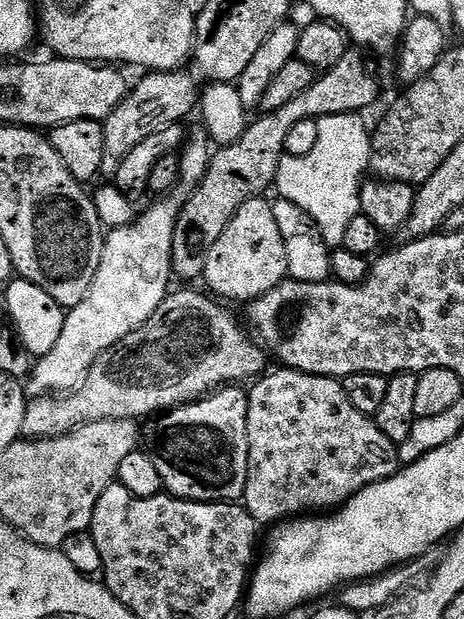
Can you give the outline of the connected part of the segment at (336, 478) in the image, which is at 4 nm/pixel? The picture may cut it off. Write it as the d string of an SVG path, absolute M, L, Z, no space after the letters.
M292 368L278 371L256 379L255 389L250 389L247 397L249 474L242 503L256 524L271 526L300 514L334 510L352 500L362 488L387 480L399 471L397 445L381 434L372 417L353 407L338 379L295 372Z

